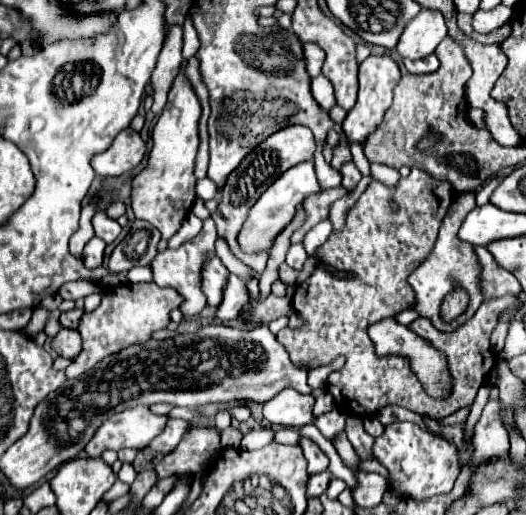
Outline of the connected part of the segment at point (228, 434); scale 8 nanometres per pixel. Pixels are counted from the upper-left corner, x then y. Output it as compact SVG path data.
M229 426L223 430L220 434L220 445L221 448L233 447L239 448L243 434L233 427Z

